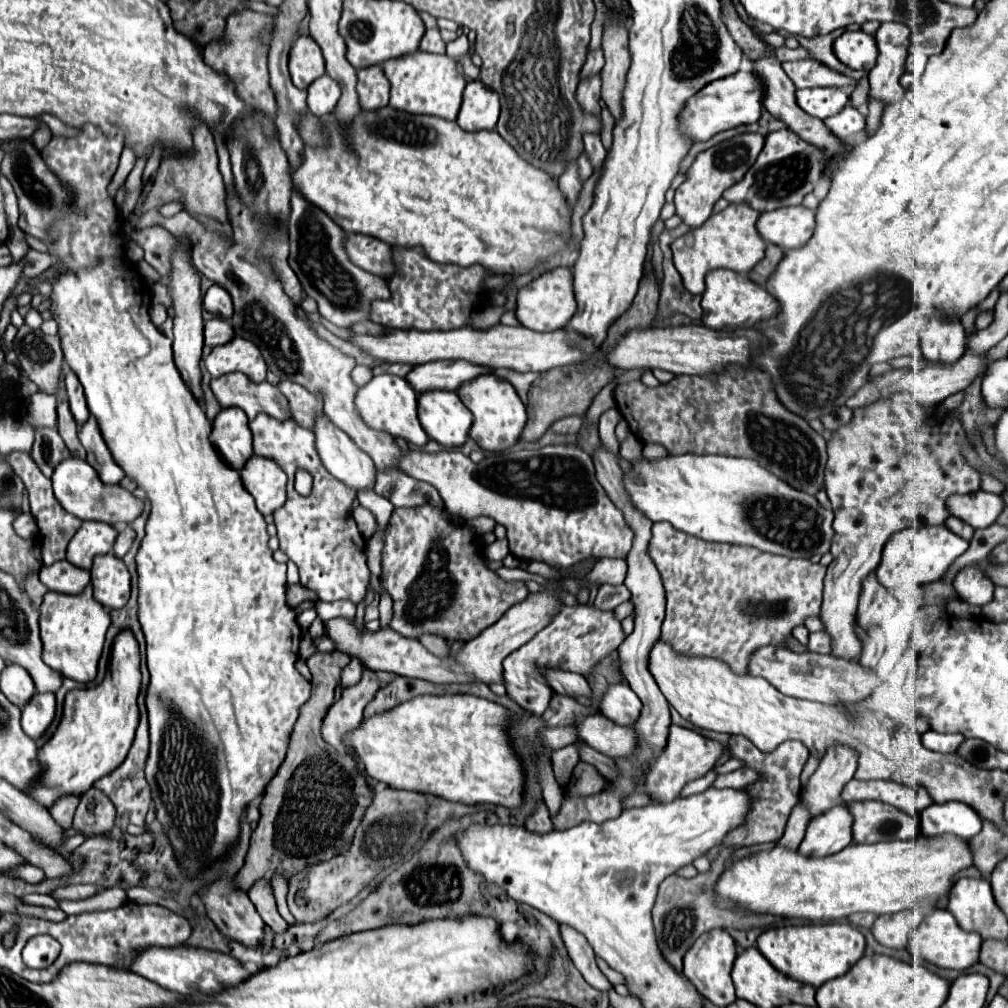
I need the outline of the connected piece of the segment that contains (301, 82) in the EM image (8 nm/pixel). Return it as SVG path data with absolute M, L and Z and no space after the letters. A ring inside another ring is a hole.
M299 36L289 52L289 74L297 88L305 90L313 80L325 74L321 48L311 36Z

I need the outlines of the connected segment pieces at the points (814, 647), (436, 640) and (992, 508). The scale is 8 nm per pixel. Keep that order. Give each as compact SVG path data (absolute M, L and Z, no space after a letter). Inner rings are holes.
M815 632L809 636L807 648L817 654L829 654L831 652L831 636L827 632Z
M423 634L423 636L419 636L419 642L421 642L429 652L433 652L435 656L449 656L449 646L447 646L447 642L445 642L441 636Z
M977 490L973 494L953 494L947 502L947 510L951 516L967 522L973 528L991 526L1001 514L1005 502L1001 496Z

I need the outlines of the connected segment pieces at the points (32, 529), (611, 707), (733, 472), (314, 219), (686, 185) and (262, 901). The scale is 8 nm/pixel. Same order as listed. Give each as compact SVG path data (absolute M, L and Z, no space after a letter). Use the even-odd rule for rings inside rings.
M19 514L19 516L15 518L13 526L15 526L15 532L17 532L19 536L23 536L23 538L33 538L33 536L37 536L37 532L39 532L37 522L33 520L31 514Z
M613 684L601 700L601 714L621 726L631 726L641 714L641 700L629 684Z
M667 456L661 460L645 460L631 466L631 472L623 476L625 490L631 494L631 502L653 522L669 522L673 528L697 536L707 542L729 542L741 546L753 546L761 552L781 554L789 558L811 558L813 554L829 552L833 538L833 512L823 508L815 496L795 490L769 470L749 458L731 456Z
M293 190L293 194L291 194L291 216L289 216L287 228L289 228L289 242L291 242L289 264L291 264L293 272L297 274L297 278L301 282L305 294L317 302L319 314L323 318L327 318L329 322L333 322L335 326L339 326L339 328L351 328L357 322L369 320L371 302L389 296L387 280L383 280L381 276L365 272L363 268L355 266L349 260L347 252L345 252L345 232L321 208L317 208L311 202L307 202L297 190Z
M739 134L701 152L695 158L693 166L687 172L687 180L675 192L675 214L683 220L683 224L687 224L689 228L697 228L711 216L713 206L721 198L721 194L729 186L739 182L745 176L747 168L755 162L759 152L763 150L763 142L765 138L761 134Z
M257 884L257 888L253 888L253 892L249 892L249 898L253 900L259 916L265 920L267 926L271 926L271 930L275 934L287 932L289 924L277 912L275 898L273 898L273 890L271 888L265 888L265 884Z

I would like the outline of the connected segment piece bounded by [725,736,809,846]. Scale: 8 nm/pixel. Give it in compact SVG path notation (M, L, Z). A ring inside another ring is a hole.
M731 736L729 750L731 750L733 758L743 760L747 766L757 770L761 774L761 780L747 788L749 794L755 796L753 810L749 812L747 822L743 826L731 830L725 838L725 842L735 844L735 846L755 846L755 844L763 844L763 842L777 842L785 832L785 824L789 820L793 806L799 802L799 794L801 794L799 776L809 758L809 752L805 752L801 742L789 740L789 742L781 744L777 750L763 754L757 746L753 746L749 740L745 740L745 736Z

